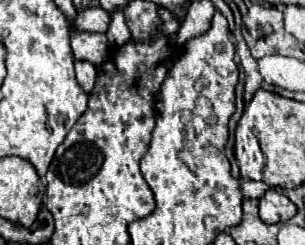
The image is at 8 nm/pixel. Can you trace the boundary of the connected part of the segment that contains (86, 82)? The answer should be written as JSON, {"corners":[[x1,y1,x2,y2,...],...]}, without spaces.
{"corners":[[75,62,75,74,77,74,77,82,81,84,81,88,85,92,91,92,97,82,97,68,89,62]]}

